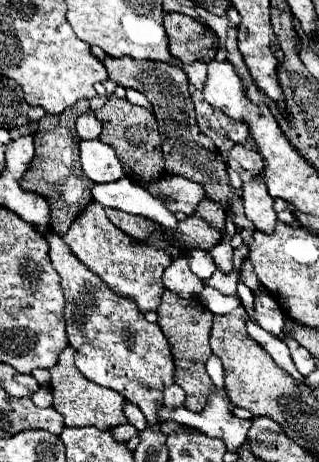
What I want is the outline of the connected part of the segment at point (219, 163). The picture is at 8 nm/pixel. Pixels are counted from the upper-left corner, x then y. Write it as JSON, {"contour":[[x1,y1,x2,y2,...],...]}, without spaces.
{"contour":[[106,57,102,63,108,69,108,77,114,83,142,91,146,95,146,99,150,101,154,115,158,119,158,127,160,127,166,171,200,183,204,187,208,199,212,199,214,203,220,203,224,209,232,209,236,233,242,237,244,245,250,245,250,239,254,233,254,223,250,223,250,219,246,217,244,203,242,203,238,191,234,191,230,185,226,163,224,163,218,147,212,143,212,139,208,139,200,131,200,127,196,123,194,103,192,103,192,95,188,91,190,85,188,85,188,79,186,79,186,73,182,71,182,67,174,65,174,61,172,63,158,63,158,61,146,61,146,59,136,61,132,57,118,57,118,59]]}

